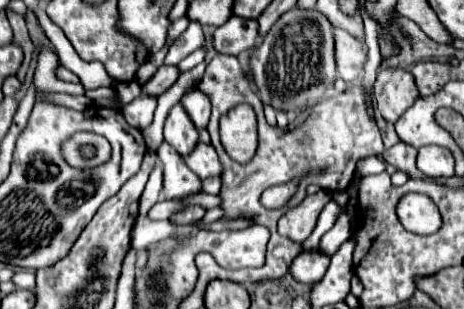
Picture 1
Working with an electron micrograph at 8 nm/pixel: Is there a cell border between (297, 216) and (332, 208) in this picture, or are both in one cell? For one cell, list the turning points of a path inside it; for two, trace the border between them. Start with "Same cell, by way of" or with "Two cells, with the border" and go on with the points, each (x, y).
Two cells, with the border (302, 246), (310, 240), (322, 209), (331, 200)

